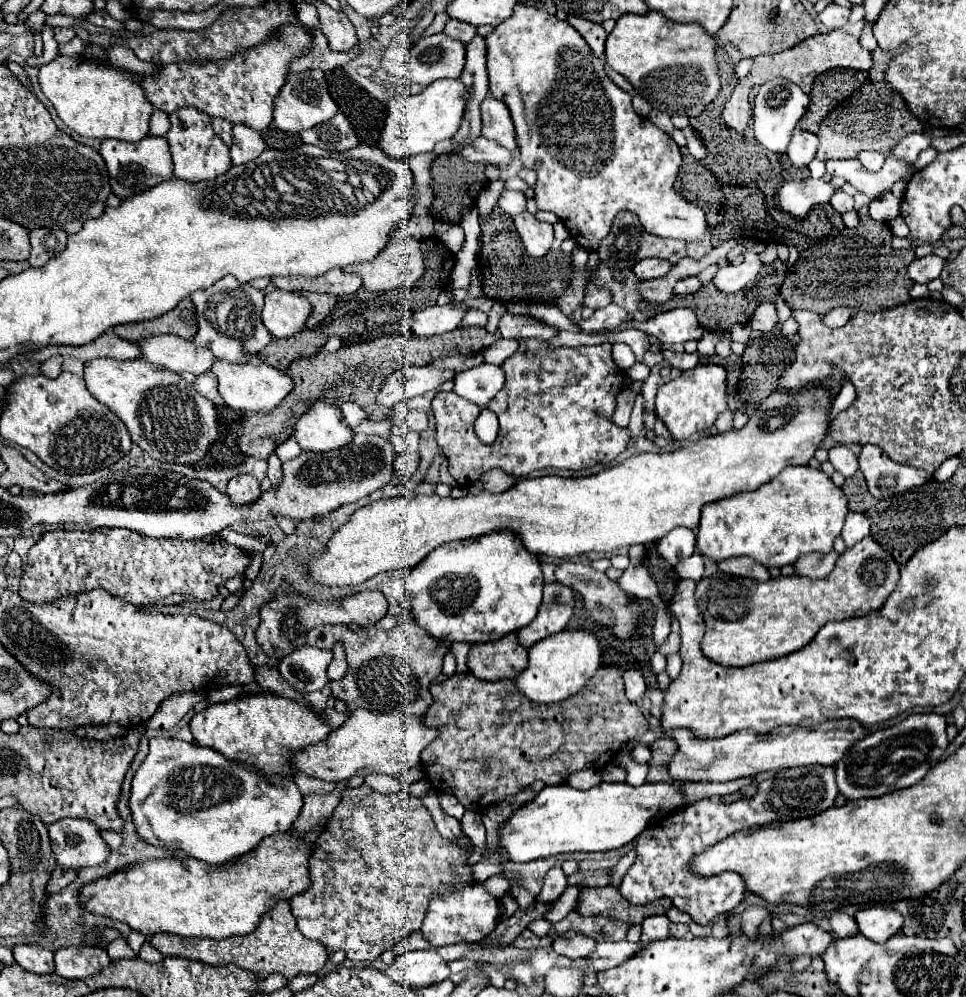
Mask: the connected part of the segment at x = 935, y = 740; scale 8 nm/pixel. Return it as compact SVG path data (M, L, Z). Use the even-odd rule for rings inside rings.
M911 714L903 722L877 730L857 742L843 760L837 762L839 794L851 800L875 798L887 792L917 784L943 756L949 740L945 734L947 720L941 714Z

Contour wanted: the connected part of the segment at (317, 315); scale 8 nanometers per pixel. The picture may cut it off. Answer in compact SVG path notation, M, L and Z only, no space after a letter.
M303 292L301 296L305 296L309 300L309 304L311 304L311 314L309 314L305 326L315 328L329 314L329 310L335 304L335 298L329 296L329 294L313 294L313 292L309 292L309 296L307 296L307 292Z

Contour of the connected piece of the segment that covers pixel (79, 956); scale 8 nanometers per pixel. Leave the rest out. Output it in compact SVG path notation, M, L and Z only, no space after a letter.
M67 946L55 952L55 972L67 980L85 980L111 964L109 954L97 946Z

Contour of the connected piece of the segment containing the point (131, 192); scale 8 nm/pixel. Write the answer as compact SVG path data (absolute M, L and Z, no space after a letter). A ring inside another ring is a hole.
M145 136L139 142L103 140L103 144L99 148L99 154L103 156L103 160L107 164L113 194L117 194L119 198L135 196L139 192L145 192L145 190L153 188L159 182L165 182L165 180L173 178L173 160L171 160L171 152L169 152L169 146L167 146L165 138Z

